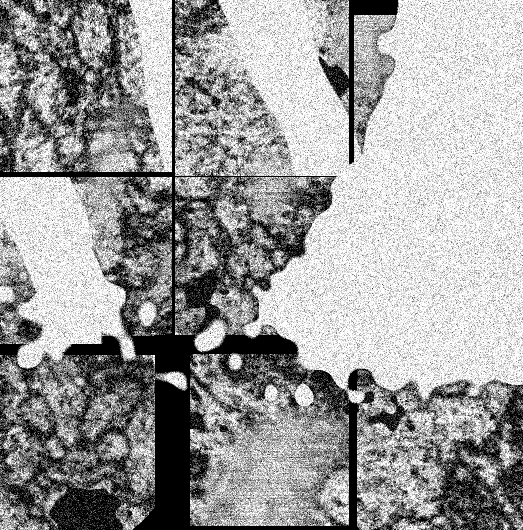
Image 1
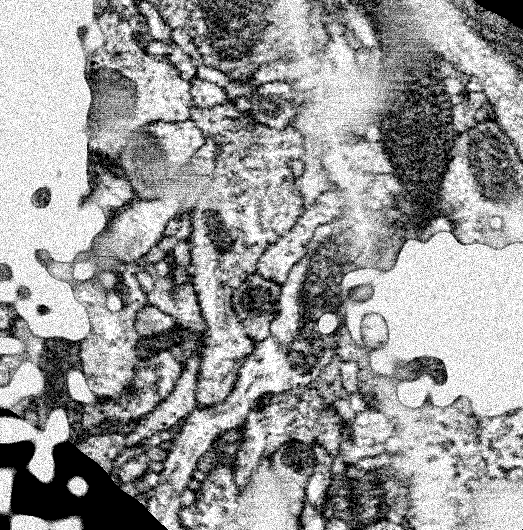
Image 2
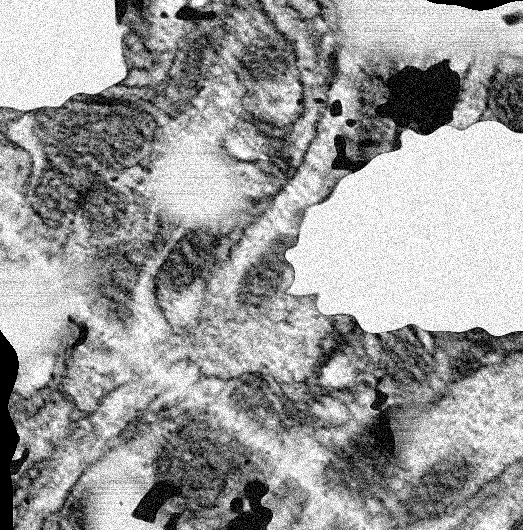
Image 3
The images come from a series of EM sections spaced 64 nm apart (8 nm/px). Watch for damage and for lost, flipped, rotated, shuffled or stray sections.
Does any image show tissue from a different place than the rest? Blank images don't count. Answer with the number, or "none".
1

